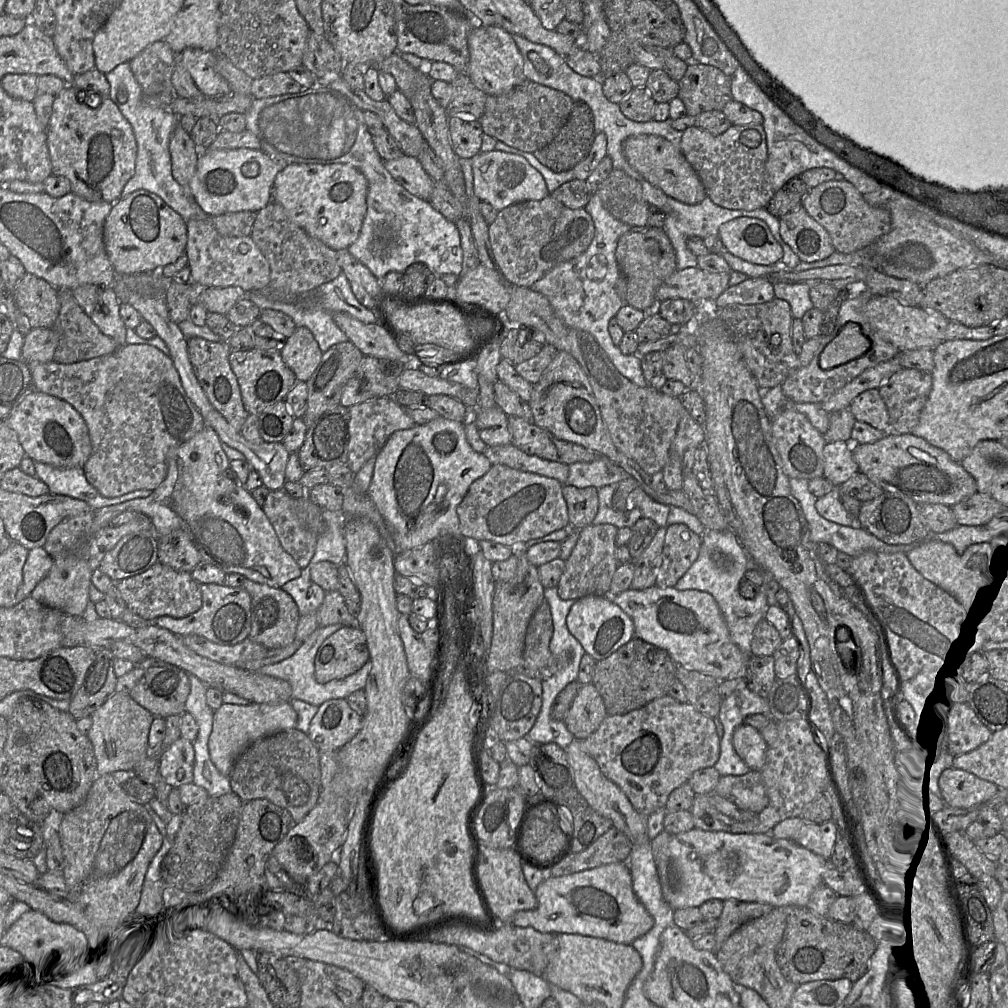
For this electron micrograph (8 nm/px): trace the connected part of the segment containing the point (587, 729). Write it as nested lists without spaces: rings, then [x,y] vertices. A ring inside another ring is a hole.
[[[590,683],[581,686],[563,721],[575,739],[584,740],[599,728],[607,716],[601,695]]]

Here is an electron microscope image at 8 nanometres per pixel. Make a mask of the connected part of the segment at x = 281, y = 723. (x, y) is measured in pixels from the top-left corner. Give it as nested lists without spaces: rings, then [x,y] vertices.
[[[290,702],[278,704],[247,705],[223,703],[214,711],[212,731],[208,740],[208,750],[212,763],[224,776],[228,774],[235,760],[254,741],[277,732],[295,728],[297,713]]]

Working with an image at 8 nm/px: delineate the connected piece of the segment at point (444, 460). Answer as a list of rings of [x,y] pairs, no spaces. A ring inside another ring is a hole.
[[[438,418],[412,428],[395,431],[375,457],[372,479],[367,496],[375,505],[390,528],[394,547],[404,552],[418,548],[427,542],[445,540],[453,546],[461,546],[466,539],[460,533],[456,508],[463,500],[470,484],[483,476],[492,466],[491,462],[476,452],[467,442],[464,423]]]

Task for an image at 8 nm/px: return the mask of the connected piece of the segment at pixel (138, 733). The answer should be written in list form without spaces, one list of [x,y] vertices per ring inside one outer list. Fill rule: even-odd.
[[[114,692],[91,715],[92,725],[87,732],[96,759],[96,774],[102,776],[119,770],[133,770],[135,765],[146,758],[150,753],[148,734],[155,716],[140,706],[128,693]]]

